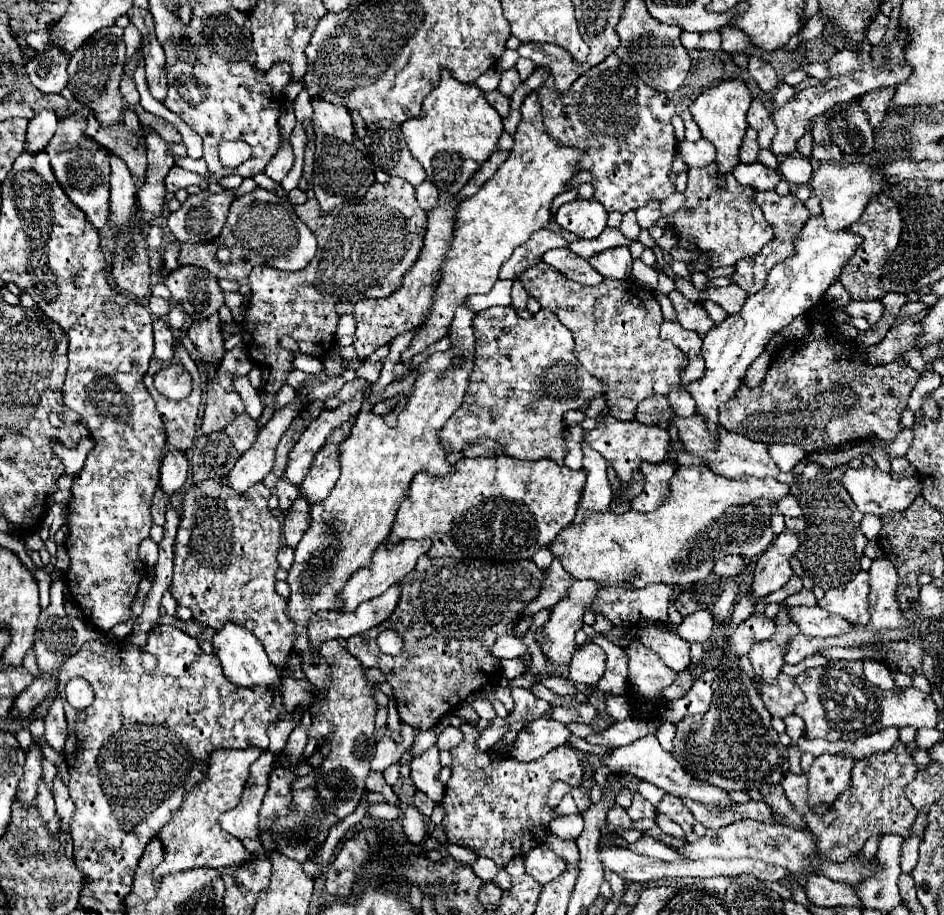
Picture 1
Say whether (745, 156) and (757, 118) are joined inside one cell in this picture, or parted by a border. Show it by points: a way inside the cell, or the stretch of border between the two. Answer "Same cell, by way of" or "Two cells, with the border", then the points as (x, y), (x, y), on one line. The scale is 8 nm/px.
Two cells, with the border (749, 127), (753, 128), (756, 132), (758, 132), (758, 142), (759, 147), (761, 149)

